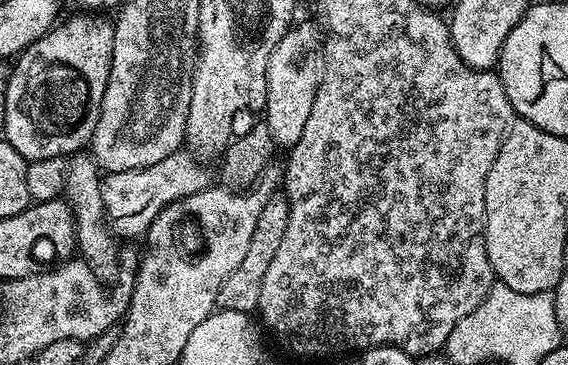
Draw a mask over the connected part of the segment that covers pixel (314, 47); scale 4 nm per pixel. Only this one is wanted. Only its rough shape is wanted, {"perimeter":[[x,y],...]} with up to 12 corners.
{"perimeter":[[295,23],[268,58],[264,123],[300,142],[322,81],[322,40]]}

